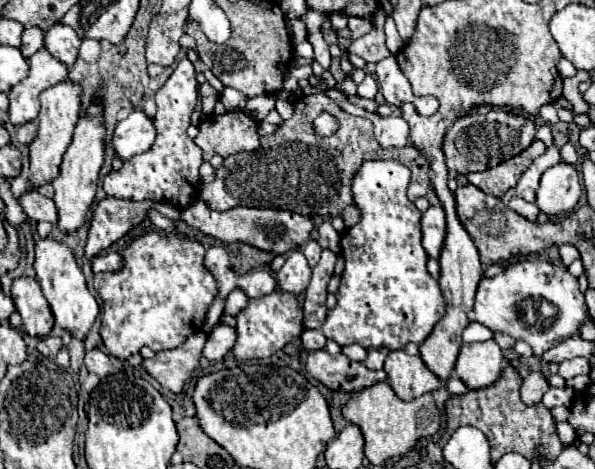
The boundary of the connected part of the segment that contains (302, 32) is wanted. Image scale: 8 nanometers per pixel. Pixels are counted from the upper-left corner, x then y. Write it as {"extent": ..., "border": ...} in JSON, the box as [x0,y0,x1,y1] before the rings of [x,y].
{"extent":[288,18,308,40],"border":[[[296,18],[296,20],[292,20],[288,24],[288,32],[290,32],[292,40],[306,40],[306,34],[308,34],[306,26],[304,26],[304,22],[300,18]]]}

